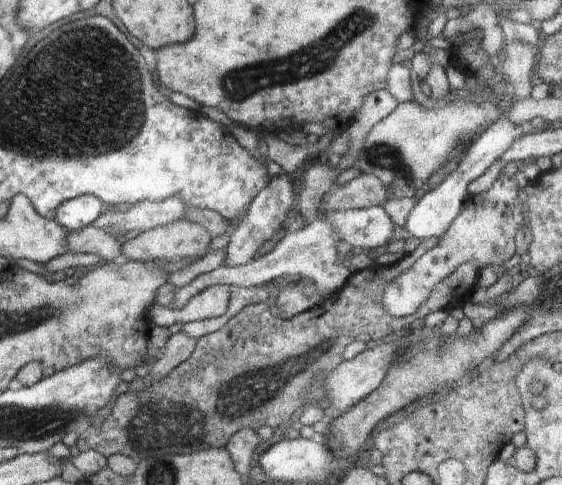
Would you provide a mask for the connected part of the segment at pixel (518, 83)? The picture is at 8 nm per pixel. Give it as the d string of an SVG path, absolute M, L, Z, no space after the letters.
M511 42L506 45L499 70L505 76L505 82L513 84L514 99L529 96L536 82L534 73L538 54L539 45L531 46L525 42Z

